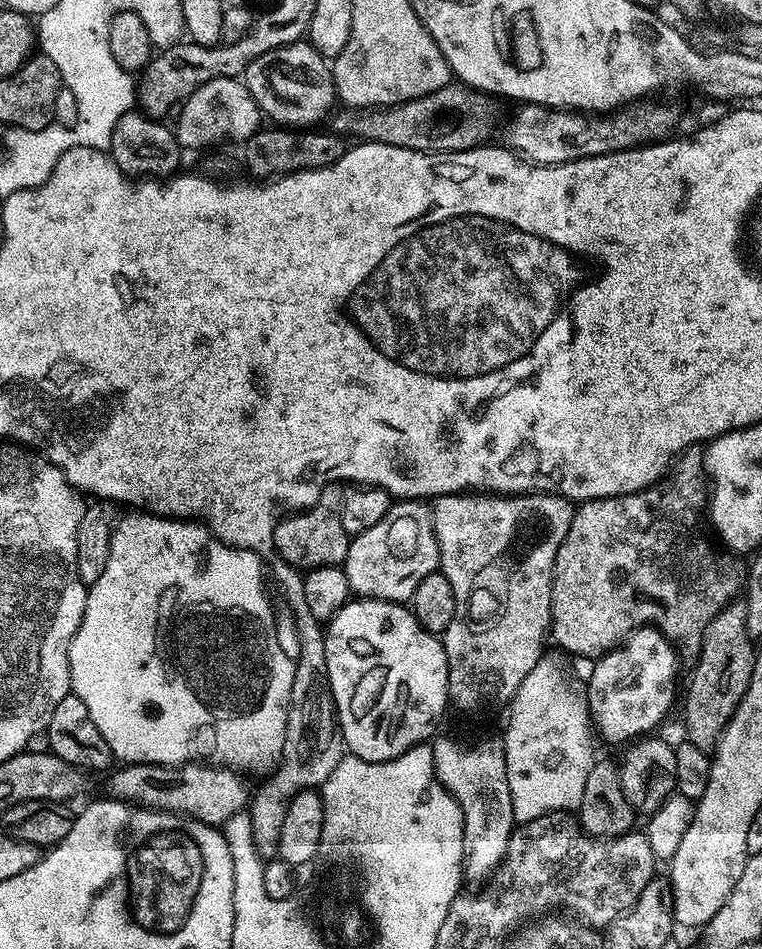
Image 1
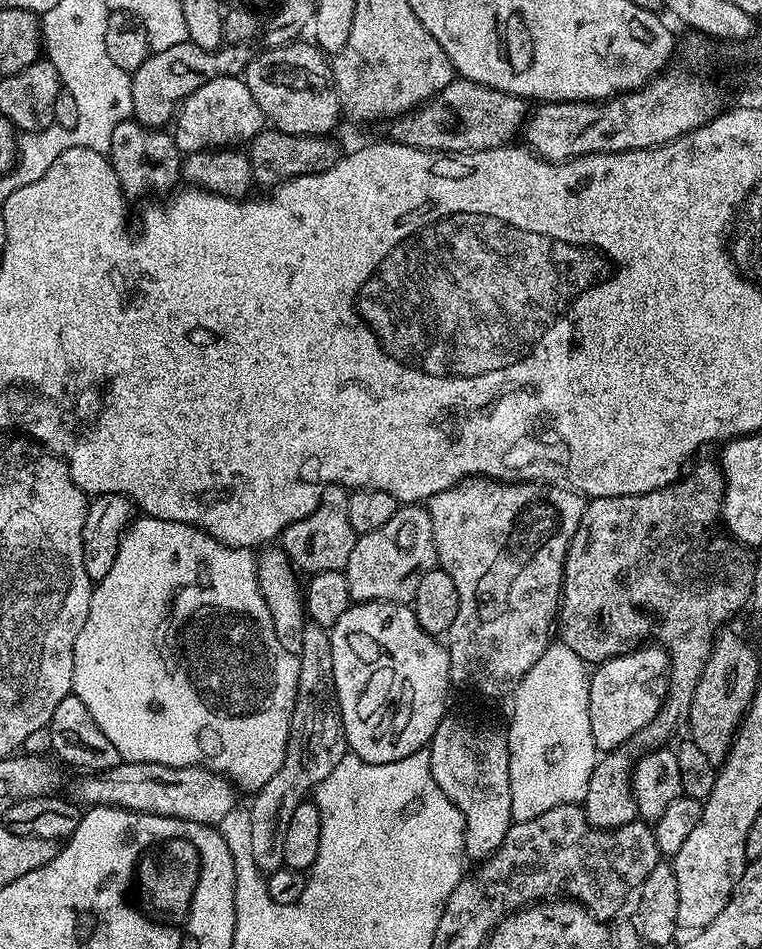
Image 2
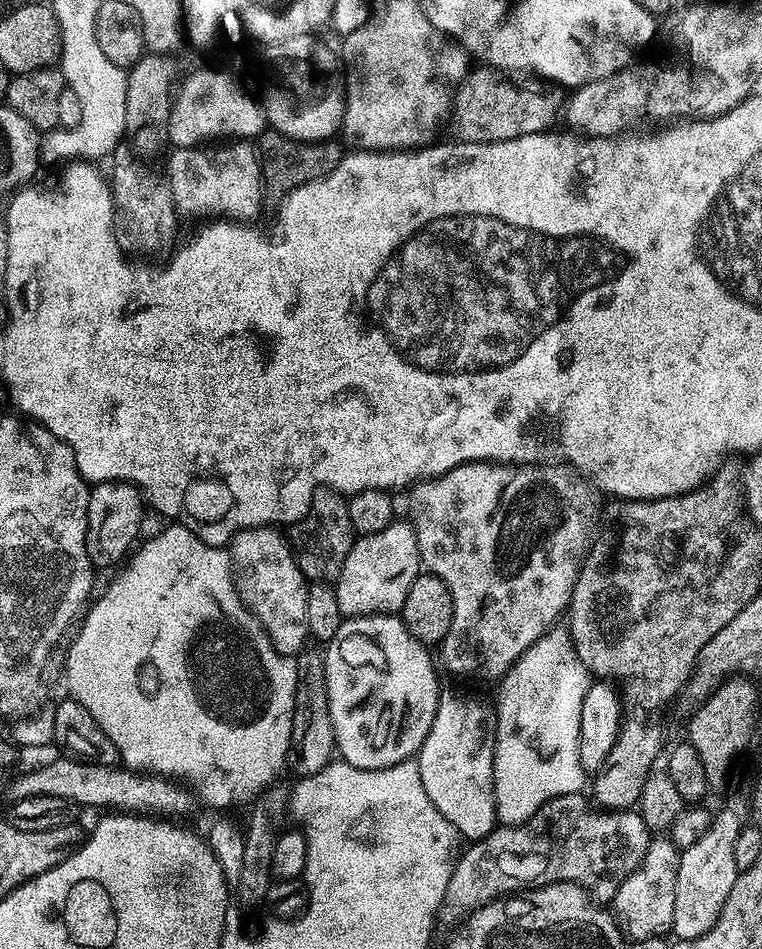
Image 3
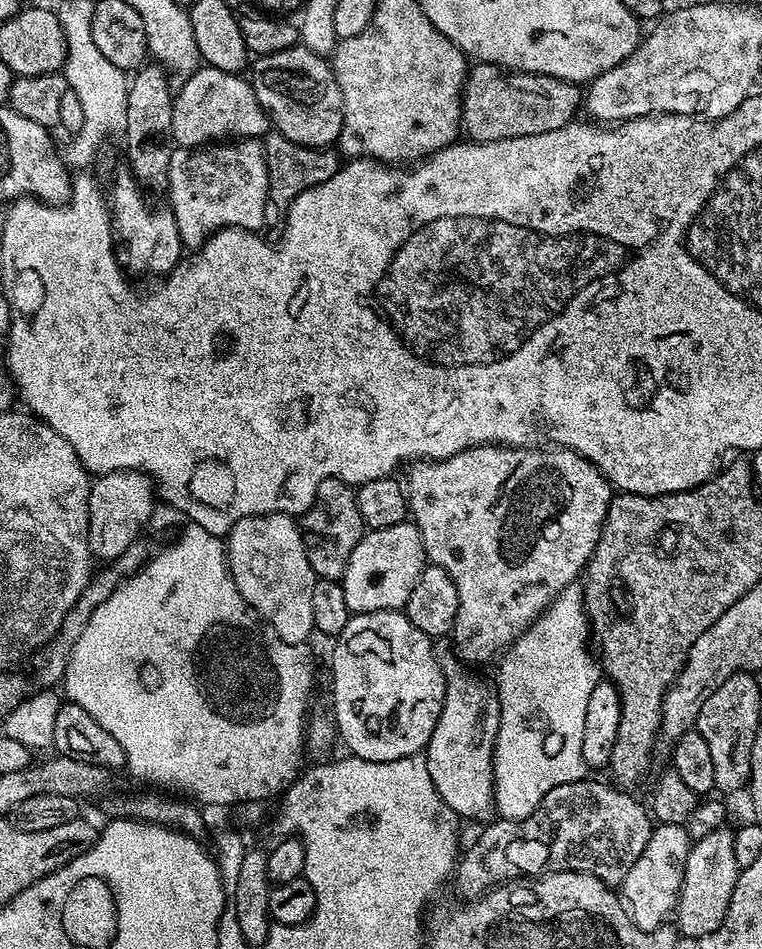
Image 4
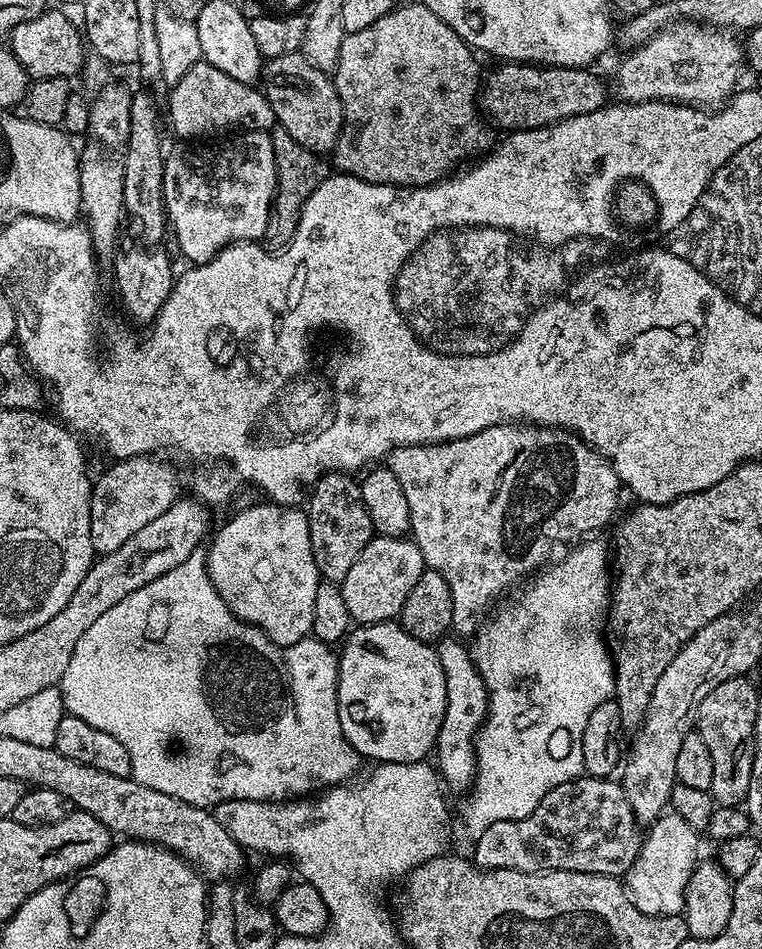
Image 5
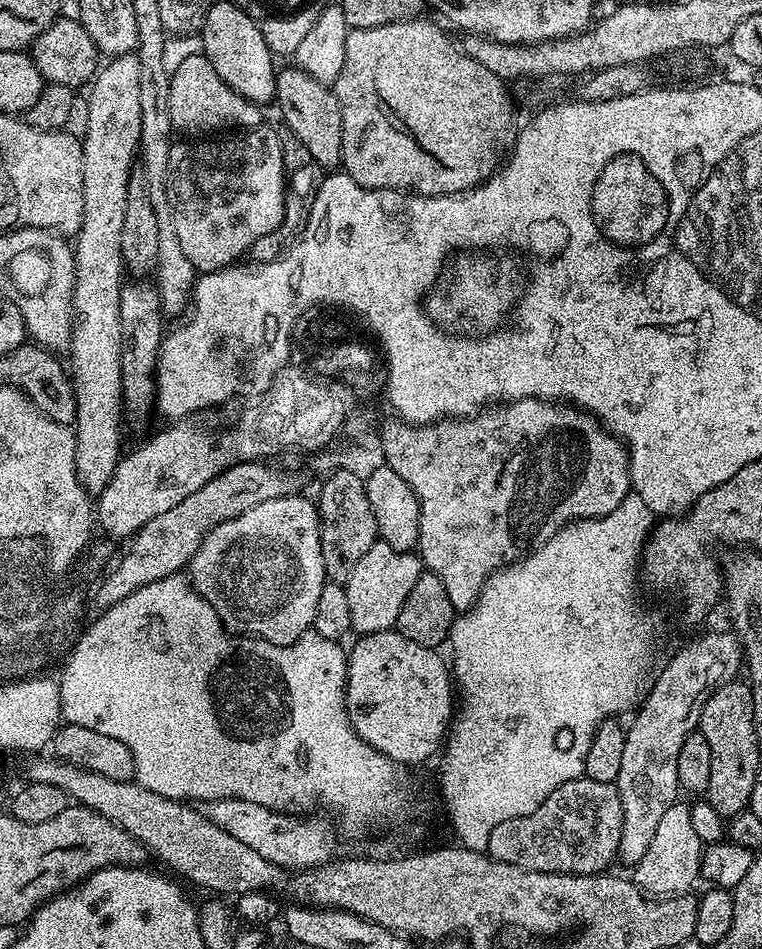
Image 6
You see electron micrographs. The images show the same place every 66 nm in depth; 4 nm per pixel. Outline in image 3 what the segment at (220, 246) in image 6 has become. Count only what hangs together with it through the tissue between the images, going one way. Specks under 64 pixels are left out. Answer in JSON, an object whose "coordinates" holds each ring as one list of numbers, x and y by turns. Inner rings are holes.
{"coordinates":[[224,142,219,146,199,148,173,147,171,151,166,175,177,213,208,216,204,218,231,218,237,222,255,221,260,212,260,200,265,199,255,143]]}

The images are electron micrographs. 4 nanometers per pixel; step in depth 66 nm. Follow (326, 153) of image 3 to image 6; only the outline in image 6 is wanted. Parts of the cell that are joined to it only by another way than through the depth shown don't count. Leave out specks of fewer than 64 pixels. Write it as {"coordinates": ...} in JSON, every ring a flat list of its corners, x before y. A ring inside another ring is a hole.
{"coordinates":[[281,131,280,141,282,142,282,166,284,167,284,213,282,222,278,222,278,226,270,230,270,234,262,234,262,238,254,242,250,256,256,262,279,260,296,243,297,238,306,230,310,210,314,206,314,198,326,175,326,169,318,166,318,162,314,162,314,154,310,154,310,150,306,150,306,146,298,142,293,132]]}

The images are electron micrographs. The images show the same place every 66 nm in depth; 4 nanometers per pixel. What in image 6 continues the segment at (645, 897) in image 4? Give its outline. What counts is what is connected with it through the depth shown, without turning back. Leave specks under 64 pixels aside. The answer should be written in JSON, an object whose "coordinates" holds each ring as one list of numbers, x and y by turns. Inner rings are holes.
{"coordinates":[[677,802,662,814,654,830,654,839,650,841,646,854,631,869,631,879,644,894,652,898,678,896,687,893,692,883,700,880,700,859,705,845,700,843,698,834,690,822,690,807,687,803]]}

